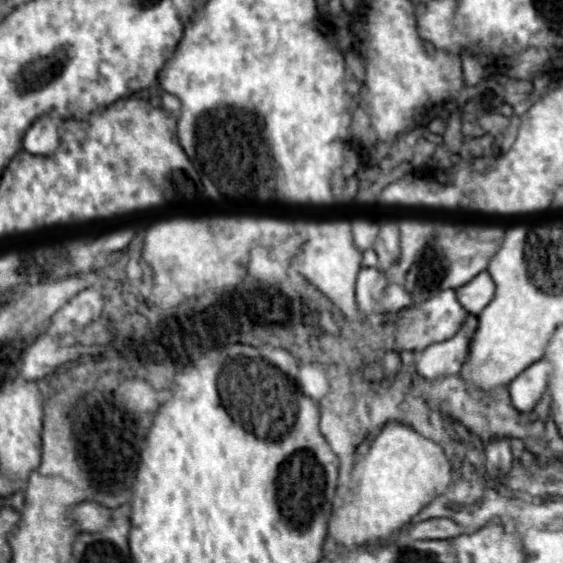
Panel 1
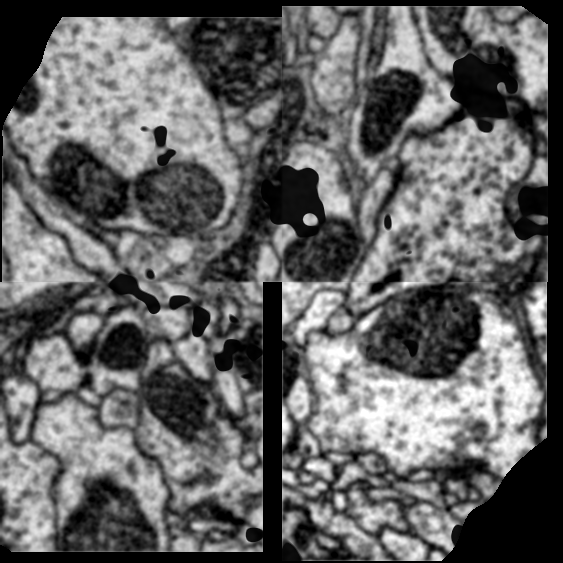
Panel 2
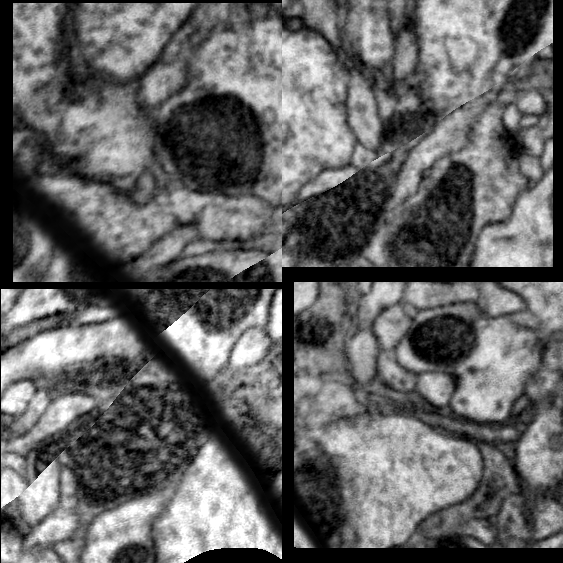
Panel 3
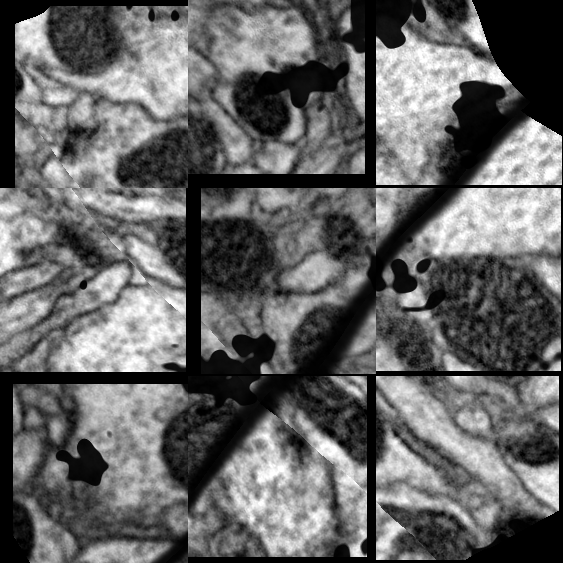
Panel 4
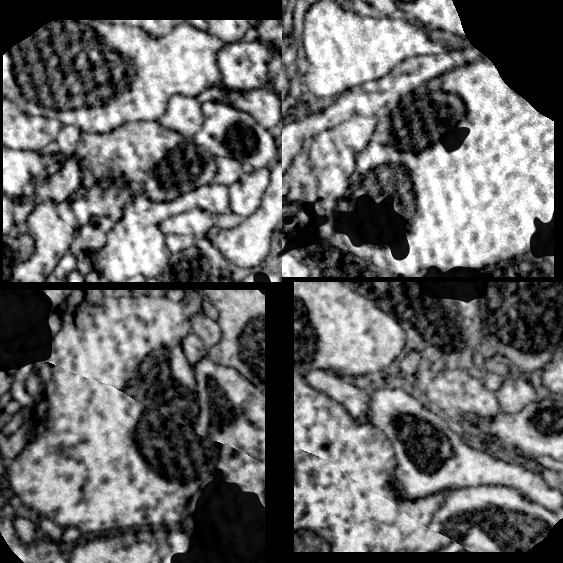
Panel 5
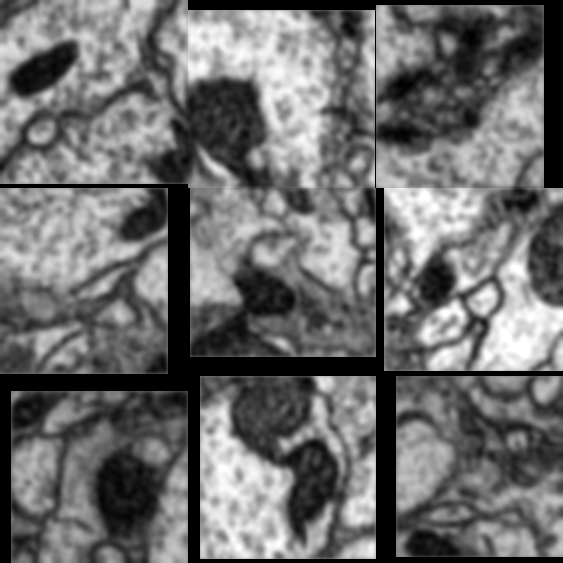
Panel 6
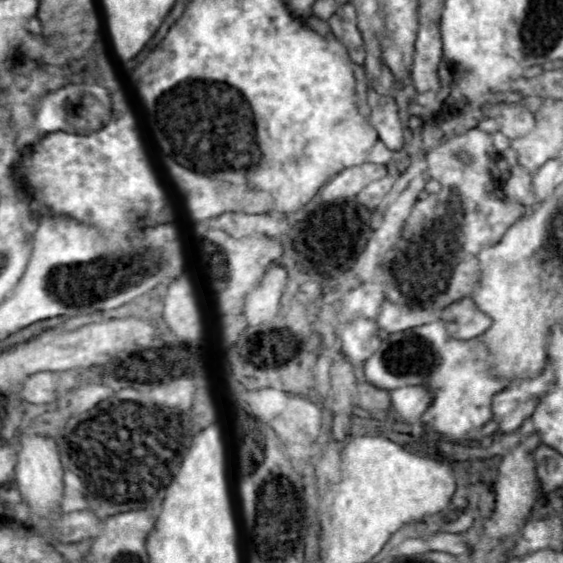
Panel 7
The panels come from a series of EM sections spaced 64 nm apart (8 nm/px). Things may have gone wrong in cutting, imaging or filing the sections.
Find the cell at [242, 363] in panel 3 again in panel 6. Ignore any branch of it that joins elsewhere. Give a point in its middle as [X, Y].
[269, 251]

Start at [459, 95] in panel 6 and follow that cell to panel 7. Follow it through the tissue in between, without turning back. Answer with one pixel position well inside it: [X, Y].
[514, 122]

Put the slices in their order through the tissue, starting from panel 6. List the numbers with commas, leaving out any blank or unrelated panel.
6, 1, 5, 2, 7, 4, 3

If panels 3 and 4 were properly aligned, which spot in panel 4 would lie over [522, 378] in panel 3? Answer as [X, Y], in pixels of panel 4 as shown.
[252, 11]

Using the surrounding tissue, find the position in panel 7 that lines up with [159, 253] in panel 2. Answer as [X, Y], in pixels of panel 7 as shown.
[289, 416]

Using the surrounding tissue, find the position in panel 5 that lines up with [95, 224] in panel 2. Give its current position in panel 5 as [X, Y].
[386, 113]

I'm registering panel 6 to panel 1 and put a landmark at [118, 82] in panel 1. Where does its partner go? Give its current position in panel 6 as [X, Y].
[119, 77]

